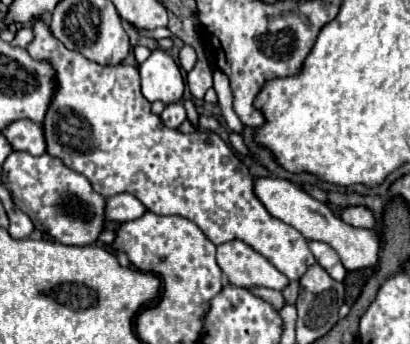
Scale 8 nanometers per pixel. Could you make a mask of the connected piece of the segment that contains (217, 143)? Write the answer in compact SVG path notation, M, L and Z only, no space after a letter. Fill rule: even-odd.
M42 18L32 22L32 30L34 40L26 50L34 60L52 64L56 78L56 90L42 120L46 154L62 160L64 166L86 176L92 188L106 198L120 192L130 192L156 214L180 214L190 218L214 244L224 244L230 240L246 242L290 280L298 280L306 268L316 262L306 238L296 228L286 226L282 220L270 216L262 202L254 196L252 174L216 132L198 130L192 134L182 134L180 130L172 130L162 124L160 116L150 110L150 102L140 92L140 76L136 66L100 66L86 60L80 52L72 52L60 40L54 40L48 24Z

